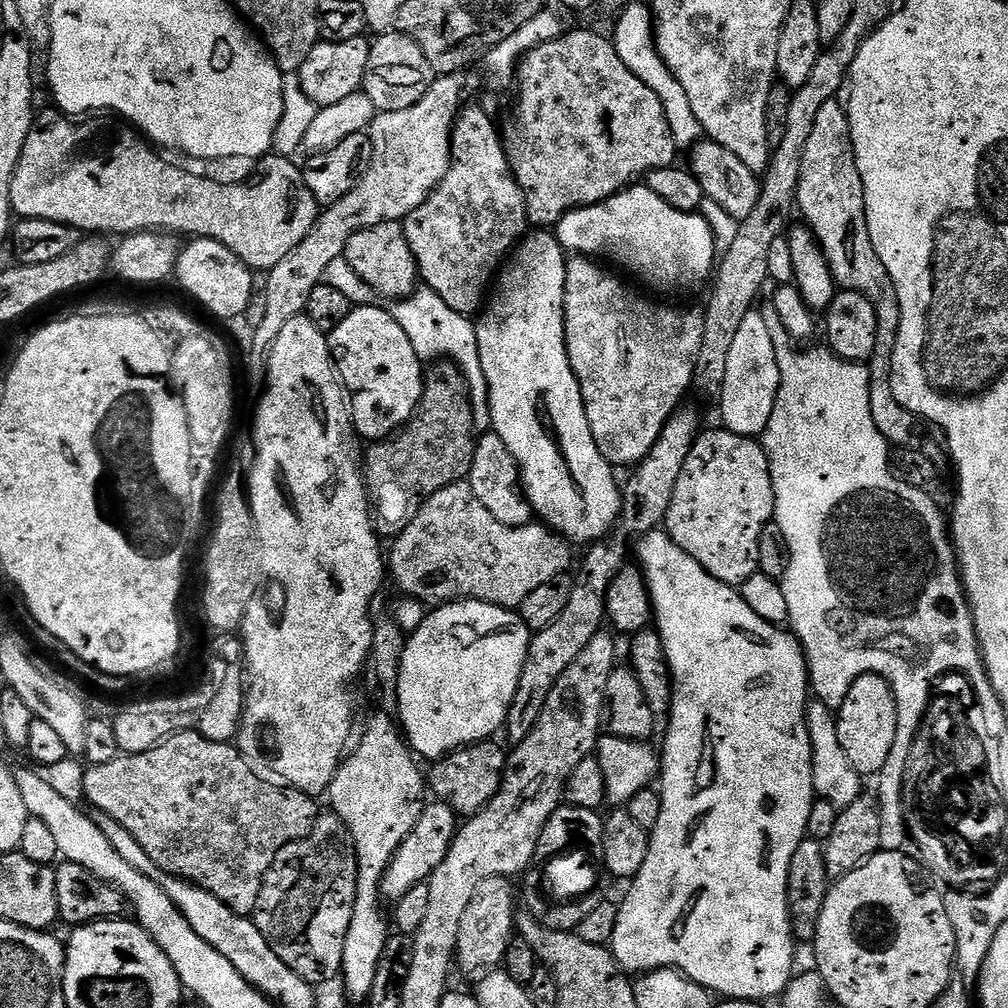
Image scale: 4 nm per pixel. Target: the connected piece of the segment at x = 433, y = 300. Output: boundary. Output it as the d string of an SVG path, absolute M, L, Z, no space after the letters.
M426 286L417 287L405 300L393 303L390 308L392 317L406 330L406 338L410 338L410 346L414 346L414 354L423 357L433 352L433 357L447 358L460 369L468 383L468 393L472 399L472 413L477 433L483 434L490 428L490 406L488 405L488 387L486 374L482 374L482 358L478 354L478 338L476 325L469 317L458 314L434 294Z

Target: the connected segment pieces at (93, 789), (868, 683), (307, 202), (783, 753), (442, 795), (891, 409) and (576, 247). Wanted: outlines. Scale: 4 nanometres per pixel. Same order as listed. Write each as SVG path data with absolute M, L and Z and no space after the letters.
M175 732L173 736L169 736L167 740L162 741L157 748L151 748L148 752L134 754L133 756L121 754L116 759L105 764L91 765L85 771L82 787L84 787L85 798L98 811L105 812L114 823L121 824L124 827L121 829L139 842L142 850L146 850L148 859L153 860L157 868L161 868L163 872L169 872L171 876L187 880L189 884L196 884L202 890L214 894L214 898L218 898L218 902L230 906L230 910L234 910L239 916L246 917L251 917L256 911L258 894L262 890L262 882L266 878L266 870L270 870L278 850L282 850L290 842L298 842L310 835L316 828L316 819L322 815L321 809L316 809L317 801L313 797L307 796L305 792L267 784L244 761L244 757L240 755L239 747L233 746L231 743L223 744L222 742L208 740L197 732Z
M859 676L850 686L843 706L838 710L836 725L838 742L842 742L846 758L850 758L850 766L854 766L854 770L861 777L875 777L882 770L882 766L886 766L886 762L893 759L896 751L898 706L891 686L881 676Z
M44 112L35 117L22 146L10 184L10 202L17 217L58 222L84 234L113 232L116 238L123 238L133 232L155 230L177 237L222 242L248 268L271 270L316 224L318 205L314 194L310 194L310 186L306 186L301 165L296 162L287 156L269 154L264 160L264 180L256 180L252 185L219 184L163 160L142 137L124 128L103 128L92 120L75 124L60 112Z
M657 530L639 537L634 556L640 559L638 567L644 574L644 581L648 583L654 627L662 638L668 668L672 671L672 710L667 721L668 733L664 736L662 767L658 773L662 814L658 814L658 826L654 826L648 837L646 862L642 862L642 870L638 870L638 874L632 877L627 885L629 888L624 901L619 901L618 926L614 926L610 951L628 974L647 974L657 972L660 968L675 968L687 980L694 981L706 991L725 1000L775 1001L784 995L792 981L792 955L797 948L788 913L790 858L794 858L794 850L798 850L800 843L807 837L810 810L818 799L814 790L808 723L804 720L804 713L808 711L810 703L808 663L804 657L804 647L791 631L758 618L758 614L754 614L754 610L746 606L733 585L723 584L721 580L711 576L701 564L690 558L690 554L686 554L686 550L682 550L668 537L667 531Z
M483 740L480 744L472 744L468 748L459 748L449 756L443 756L431 765L426 772L426 788L432 792L437 801L448 804L456 811L457 817L476 816L491 802L494 794L502 786L506 752L492 740Z
M839 99L826 102L826 106L818 110L814 130L810 130L810 139L802 154L796 208L799 215L800 212L804 215L803 223L824 251L837 285L870 298L878 314L878 342L870 361L870 414L874 414L874 426L878 426L882 438L886 438L893 449L919 448L930 457L939 457L942 448L932 441L933 429L921 417L907 412L894 398L892 351L900 329L898 294L890 274L886 274L886 266L882 266L882 258L878 258L878 250L874 250L874 242L870 242L870 230L866 226L866 194L862 174L858 174L858 162L854 158L848 109Z
M647 186L625 188L617 196L611 196L597 204L575 208L554 225L554 231L556 240L564 247L565 253L580 258L609 260L610 263L625 268L630 275L637 276L642 283L649 284L656 292L688 292L691 288L698 287L707 276L709 279L713 275L718 260L716 235L703 216L695 212L674 210L674 206L662 202L662 198L658 198L658 194L654 194Z

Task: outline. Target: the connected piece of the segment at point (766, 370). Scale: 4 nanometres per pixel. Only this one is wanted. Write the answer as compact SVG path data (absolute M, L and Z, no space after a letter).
M750 311L738 326L737 336L729 351L723 386L720 388L718 403L723 427L739 436L761 437L774 412L780 385L781 371L778 370L777 350L771 341L766 320L761 311Z

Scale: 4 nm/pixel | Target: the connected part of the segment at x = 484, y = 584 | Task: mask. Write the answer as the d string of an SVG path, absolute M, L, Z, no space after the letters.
M457 482L438 490L414 514L405 528L399 529L392 557L386 560L390 569L390 580L401 588L405 597L418 599L425 606L451 604L453 600L481 600L496 604L500 608L519 609L532 591L538 590L542 582L565 575L572 564L573 545L558 532L540 522L524 524L520 528L507 528L478 502L467 482Z

